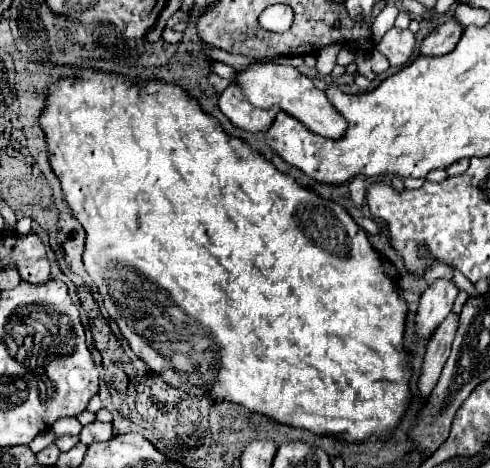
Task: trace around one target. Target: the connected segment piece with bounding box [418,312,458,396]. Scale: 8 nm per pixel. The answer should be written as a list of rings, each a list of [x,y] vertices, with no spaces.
[[[450,312],[448,318],[444,318],[444,322],[436,328],[436,332],[430,336],[428,344],[426,344],[426,356],[424,356],[424,366],[422,366],[422,376],[420,376],[420,392],[424,396],[428,396],[442,372],[442,366],[450,354],[450,346],[454,340],[458,328],[458,314]]]

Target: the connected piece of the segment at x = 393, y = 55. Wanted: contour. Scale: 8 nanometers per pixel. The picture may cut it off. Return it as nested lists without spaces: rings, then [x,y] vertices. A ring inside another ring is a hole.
[[[390,28],[384,38],[376,44],[376,50],[382,52],[390,66],[404,66],[410,58],[410,54],[414,52],[414,46],[416,46],[416,40],[414,40],[414,34],[410,30],[400,30],[400,28]]]

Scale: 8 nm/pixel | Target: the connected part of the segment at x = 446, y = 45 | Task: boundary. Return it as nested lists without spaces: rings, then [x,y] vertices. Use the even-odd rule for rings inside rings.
[[[446,20],[444,24],[438,24],[418,46],[418,52],[424,56],[444,56],[454,50],[462,36],[462,28],[456,26],[456,22]]]

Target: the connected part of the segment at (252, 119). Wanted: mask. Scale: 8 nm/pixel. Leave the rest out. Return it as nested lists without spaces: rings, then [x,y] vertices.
[[[228,86],[220,98],[218,98],[220,112],[236,126],[246,132],[266,132],[266,128],[274,122],[276,114],[280,112],[278,106],[272,106],[272,110],[260,110],[252,104],[244,102],[244,96],[240,94],[238,86]]]

